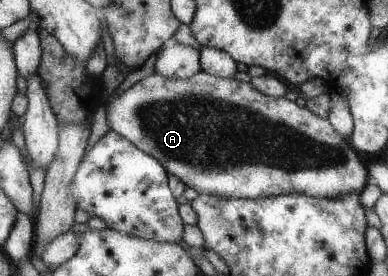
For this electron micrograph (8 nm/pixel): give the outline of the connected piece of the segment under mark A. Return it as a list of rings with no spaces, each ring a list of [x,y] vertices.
[[[202,71],[185,79],[163,78],[163,76],[153,73],[141,78],[128,89],[117,93],[114,98],[108,98],[103,106],[110,130],[113,130],[117,135],[121,135],[128,142],[133,143],[138,150],[145,152],[153,159],[157,159],[169,176],[172,175],[179,178],[185,184],[185,187],[194,189],[198,194],[204,193],[220,198],[249,199],[283,196],[283,194],[289,194],[289,192],[297,192],[297,194],[307,194],[307,196],[320,198],[339,198],[339,196],[343,197],[345,194],[359,196],[365,186],[370,183],[369,171],[365,170],[363,162],[359,162],[354,148],[350,146],[349,141],[343,140],[333,130],[326,118],[319,118],[319,116],[307,110],[306,107],[301,108],[295,102],[290,102],[284,97],[273,98],[263,95],[255,90],[250,82],[239,82],[239,80],[232,78],[216,78]]]

